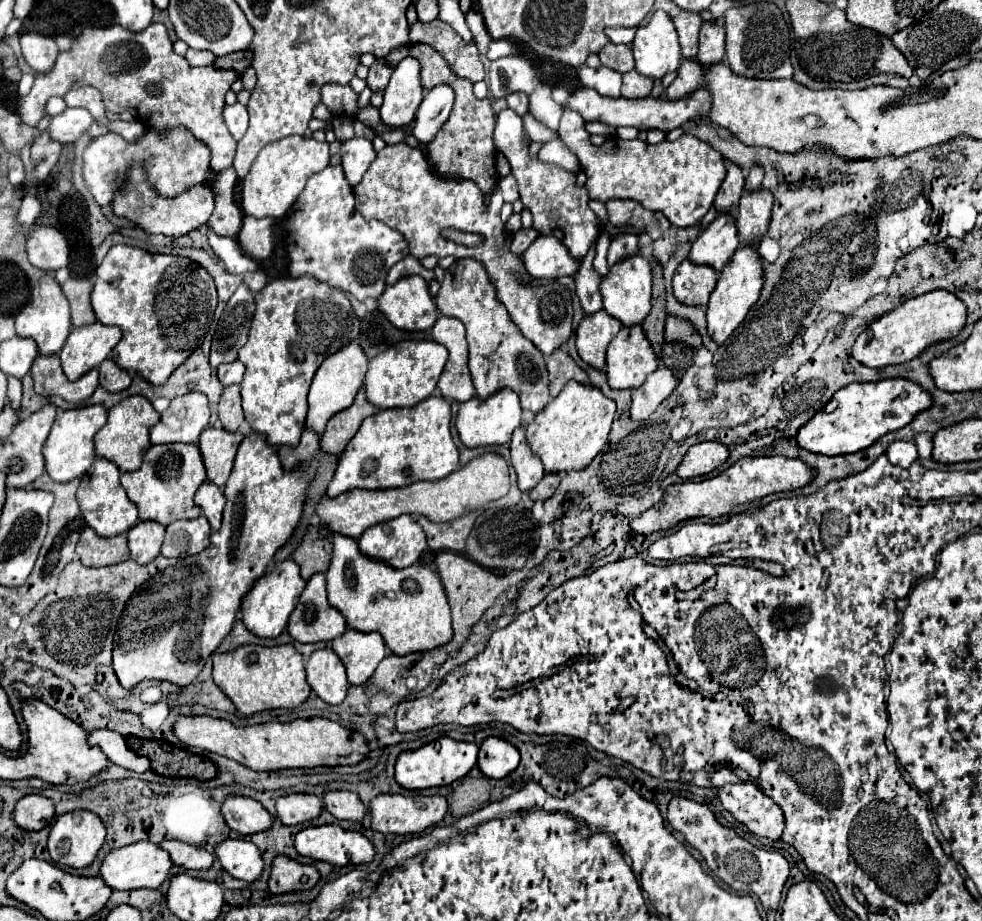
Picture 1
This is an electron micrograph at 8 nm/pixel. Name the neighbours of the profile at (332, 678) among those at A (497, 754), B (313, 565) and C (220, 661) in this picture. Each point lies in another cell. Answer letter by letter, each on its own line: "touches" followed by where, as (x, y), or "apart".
A: apart
B: apart
C: touches (306, 678)

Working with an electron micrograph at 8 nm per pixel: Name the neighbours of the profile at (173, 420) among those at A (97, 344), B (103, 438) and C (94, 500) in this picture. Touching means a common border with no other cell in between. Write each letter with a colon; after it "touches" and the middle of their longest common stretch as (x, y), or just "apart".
A: apart
B: touches (150, 428)
C: apart

